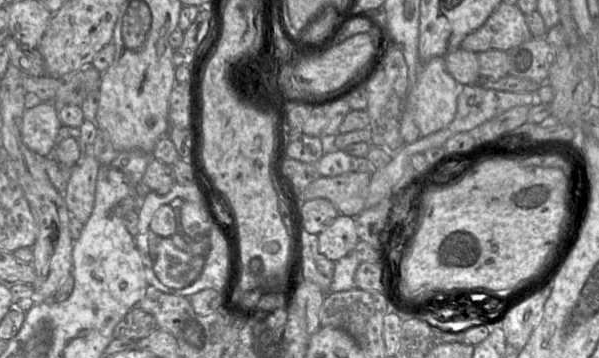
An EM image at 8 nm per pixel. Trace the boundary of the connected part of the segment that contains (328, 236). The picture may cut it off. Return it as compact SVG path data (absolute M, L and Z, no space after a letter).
M343 214L318 234L319 252L332 261L350 254L358 241L355 217Z

